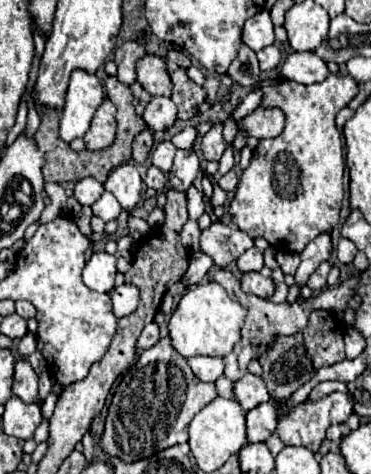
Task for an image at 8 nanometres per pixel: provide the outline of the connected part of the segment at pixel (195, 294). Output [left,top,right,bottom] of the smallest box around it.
[170,284,246,360]

